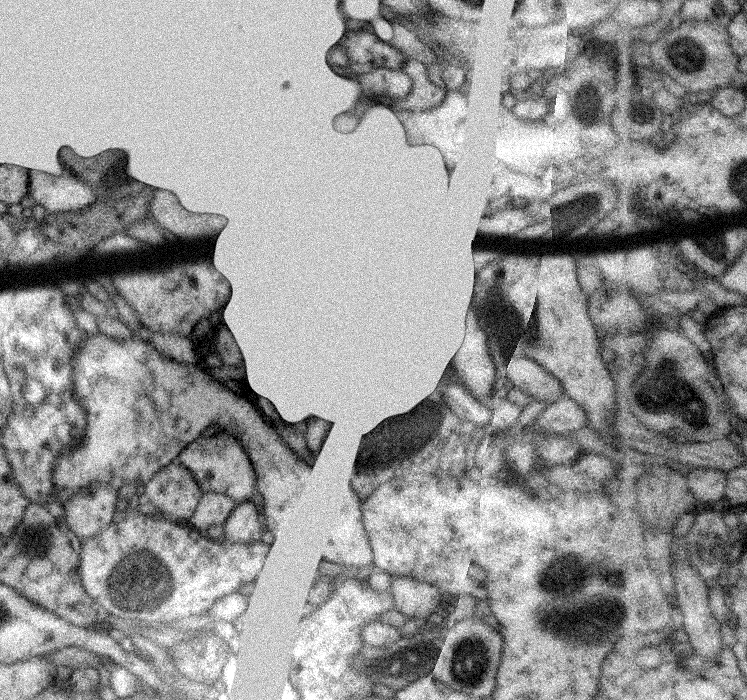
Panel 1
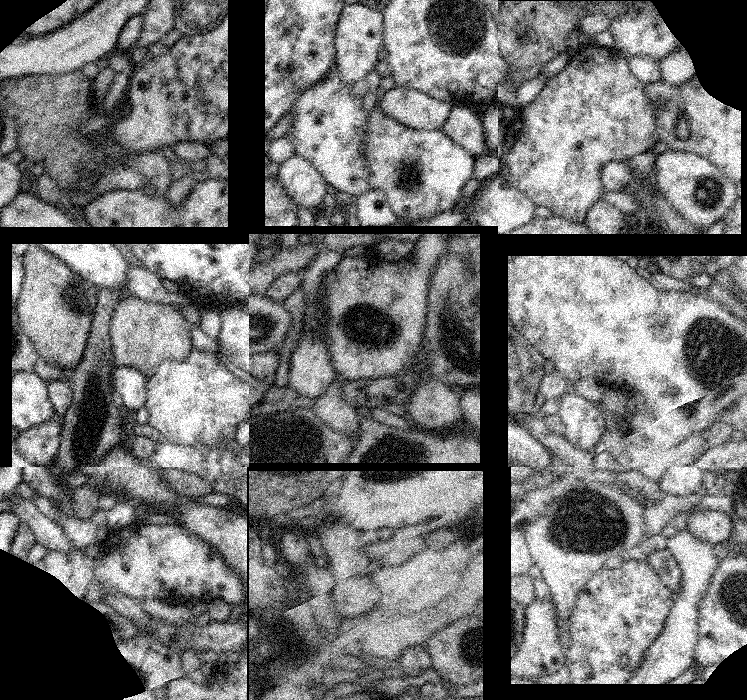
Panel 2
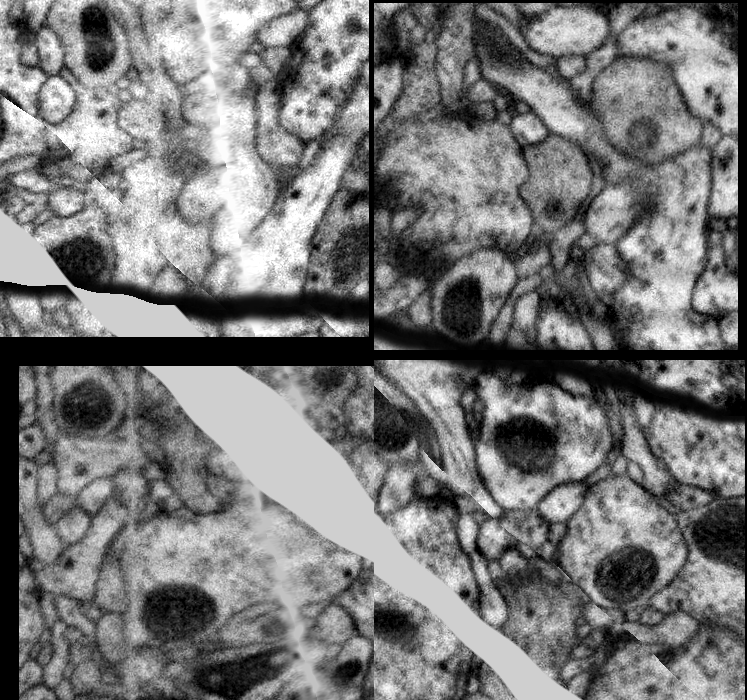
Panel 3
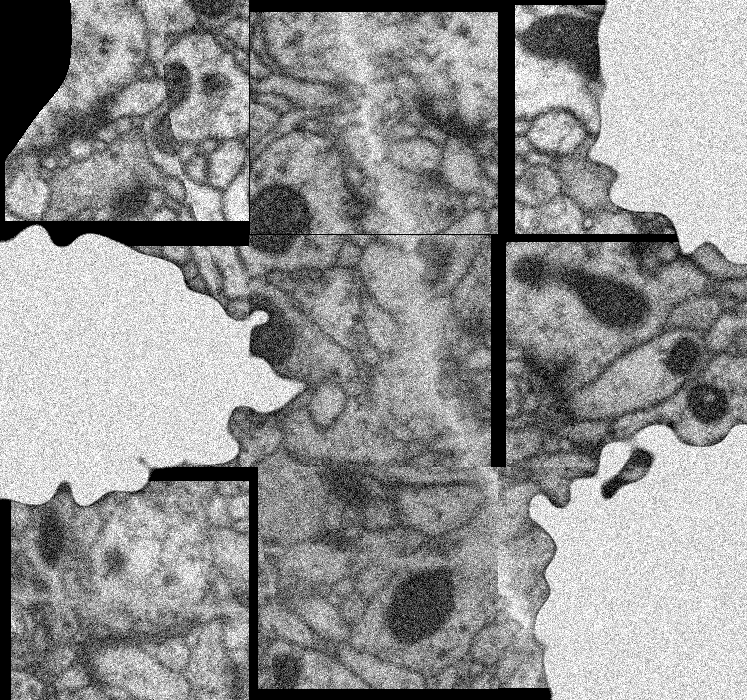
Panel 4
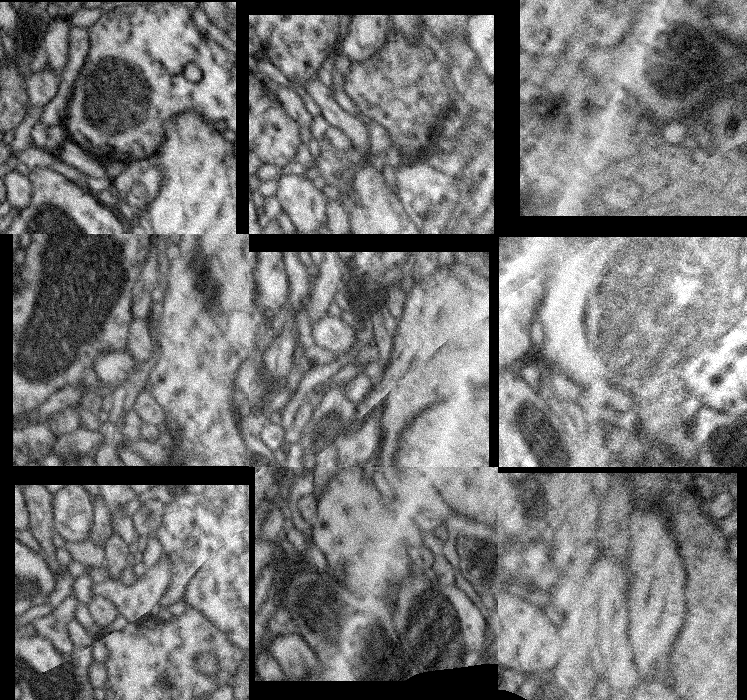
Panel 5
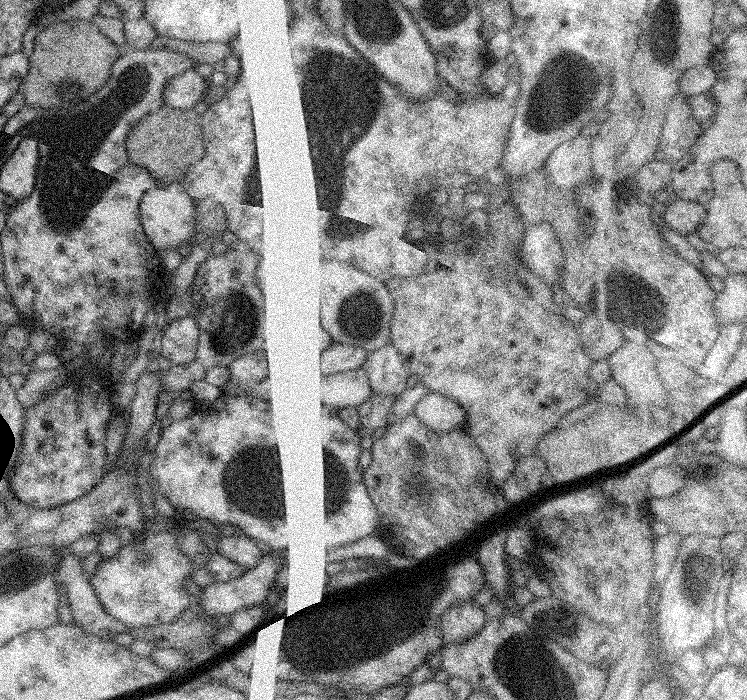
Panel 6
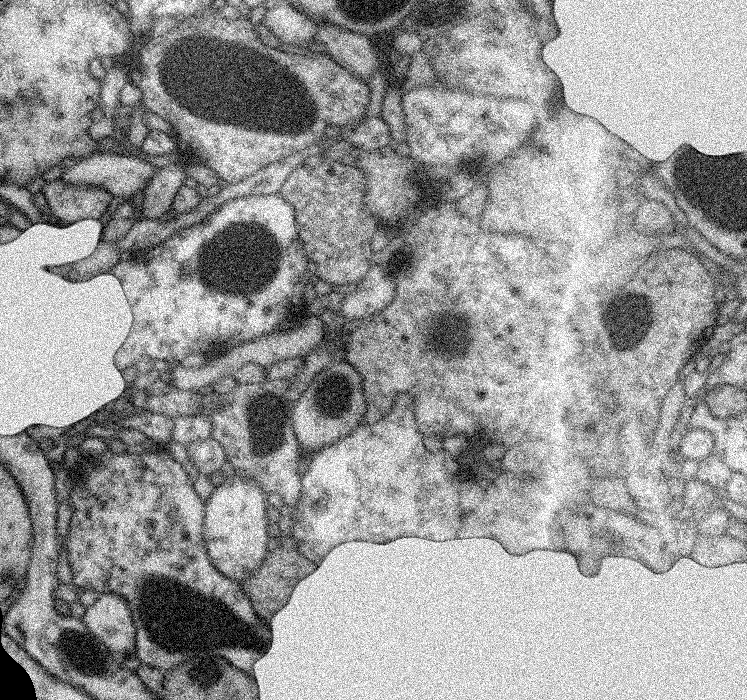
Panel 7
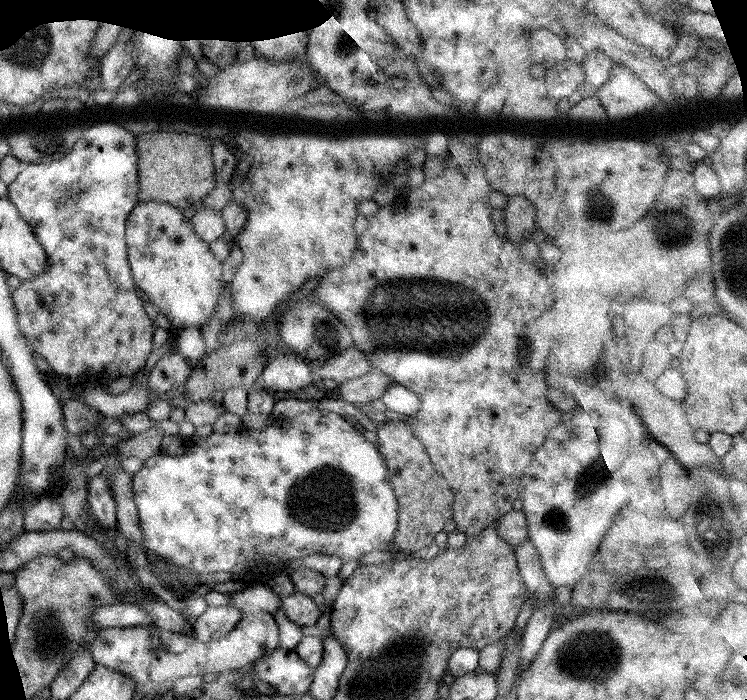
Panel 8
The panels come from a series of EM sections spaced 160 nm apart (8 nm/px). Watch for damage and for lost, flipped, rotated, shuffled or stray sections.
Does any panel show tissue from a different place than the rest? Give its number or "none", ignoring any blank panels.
5

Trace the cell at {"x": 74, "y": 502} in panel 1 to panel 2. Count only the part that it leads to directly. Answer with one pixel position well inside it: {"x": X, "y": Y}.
{"x": 359, "y": 37}

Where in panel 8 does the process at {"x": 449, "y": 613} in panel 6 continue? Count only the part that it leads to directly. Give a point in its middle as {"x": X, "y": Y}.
{"x": 474, "y": 690}

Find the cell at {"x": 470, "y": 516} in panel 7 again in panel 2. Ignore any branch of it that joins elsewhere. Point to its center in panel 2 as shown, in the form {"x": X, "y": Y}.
{"x": 195, "y": 401}

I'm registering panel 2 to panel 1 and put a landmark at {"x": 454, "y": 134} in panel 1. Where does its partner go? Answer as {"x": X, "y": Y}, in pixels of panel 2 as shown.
{"x": 238, "y": 571}

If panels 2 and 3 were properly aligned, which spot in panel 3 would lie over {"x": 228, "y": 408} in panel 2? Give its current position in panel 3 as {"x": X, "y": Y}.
{"x": 450, "y": 203}

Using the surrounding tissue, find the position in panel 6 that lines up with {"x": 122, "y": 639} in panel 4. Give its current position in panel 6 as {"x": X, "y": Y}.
{"x": 662, "y": 590}

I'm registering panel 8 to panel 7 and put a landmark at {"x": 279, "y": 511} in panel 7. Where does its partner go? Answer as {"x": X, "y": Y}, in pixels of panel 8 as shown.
{"x": 208, "y": 243}

